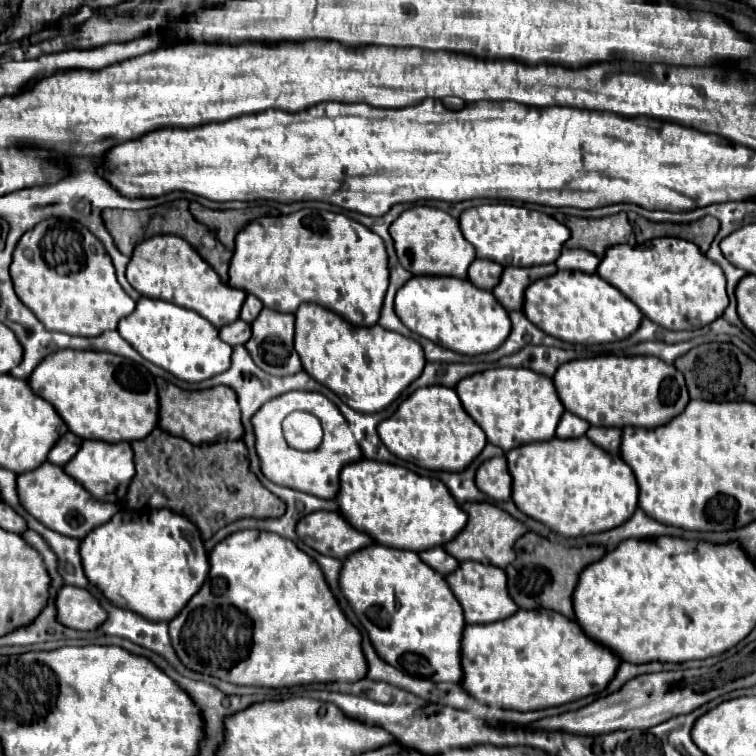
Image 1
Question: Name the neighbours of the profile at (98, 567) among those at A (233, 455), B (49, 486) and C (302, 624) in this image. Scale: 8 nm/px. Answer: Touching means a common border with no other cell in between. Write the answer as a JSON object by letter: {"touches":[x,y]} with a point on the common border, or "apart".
{"A":{"touches":[173,512]},"B":{"touches":[102,523]},"C":{"touches":[196,592]}}

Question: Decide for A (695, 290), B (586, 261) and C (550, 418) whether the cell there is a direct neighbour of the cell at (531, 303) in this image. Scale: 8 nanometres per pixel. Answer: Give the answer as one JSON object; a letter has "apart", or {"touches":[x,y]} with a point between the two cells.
{"A":{"touches":[621,292]},"B":{"touches":[577,270]},"C":"apart"}

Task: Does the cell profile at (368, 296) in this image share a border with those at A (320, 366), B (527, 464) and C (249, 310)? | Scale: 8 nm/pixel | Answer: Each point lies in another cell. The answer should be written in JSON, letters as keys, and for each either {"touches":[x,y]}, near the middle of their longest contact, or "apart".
{"A":{"touches":[336,313]},"B":"apart","C":{"touches":[257,298]}}

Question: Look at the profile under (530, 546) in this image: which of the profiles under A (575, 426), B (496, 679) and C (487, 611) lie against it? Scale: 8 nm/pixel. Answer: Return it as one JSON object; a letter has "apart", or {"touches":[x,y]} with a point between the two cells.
{"A":"apart","B":{"touches":[549,609]},"C":{"touches":[508,589]}}

